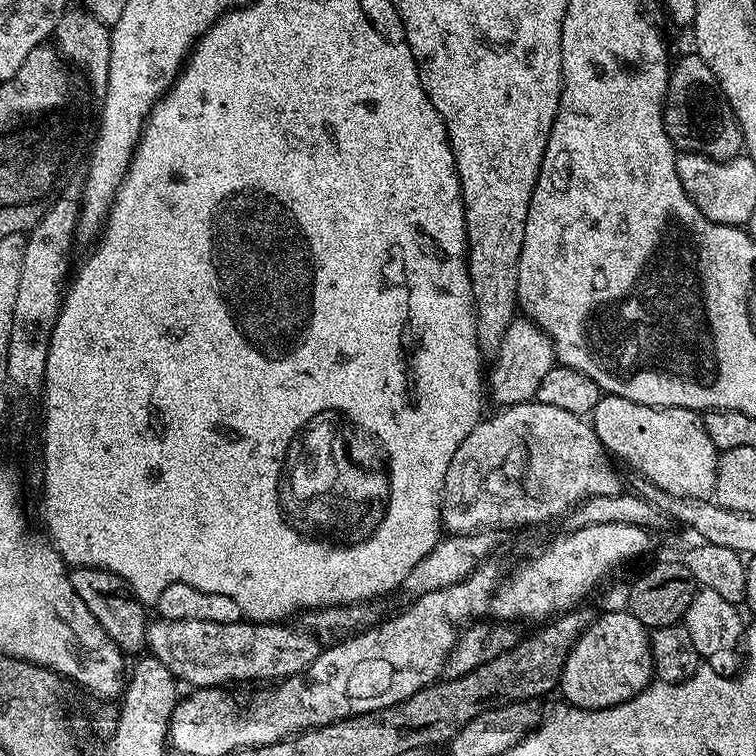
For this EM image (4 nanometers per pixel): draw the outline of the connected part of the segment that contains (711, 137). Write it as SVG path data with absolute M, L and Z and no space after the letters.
M689 54L671 65L668 93L664 95L664 129L680 152L702 154L711 160L732 160L741 155L744 135L724 91L710 66L700 56Z

